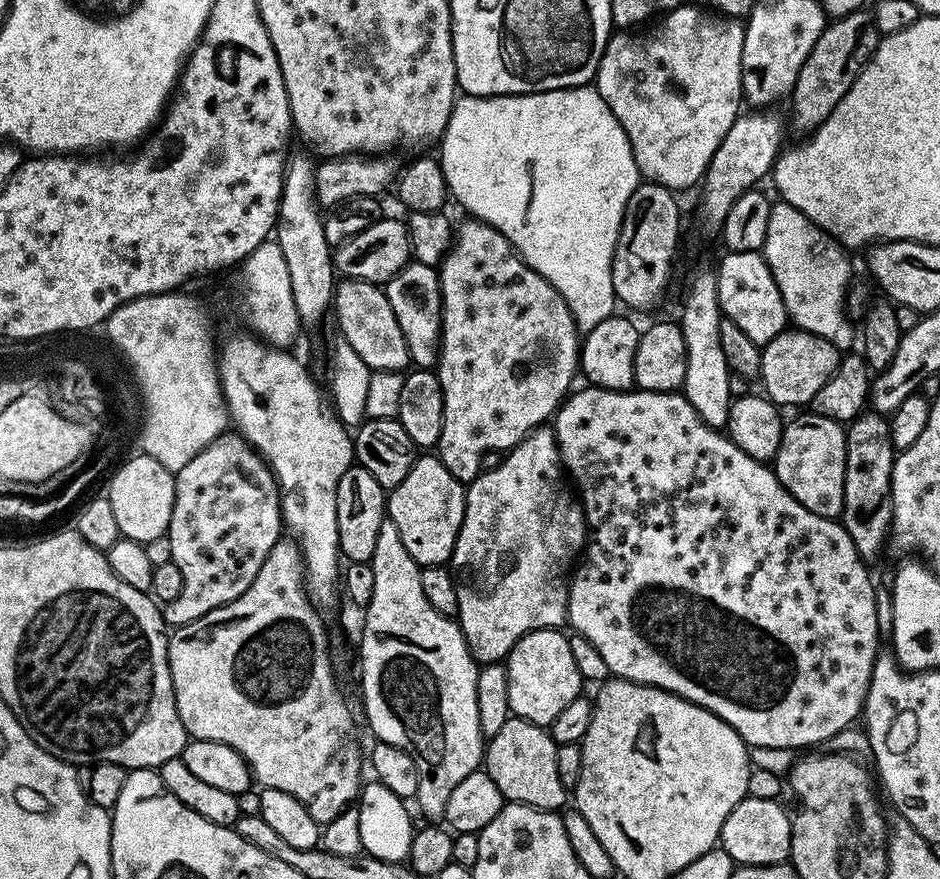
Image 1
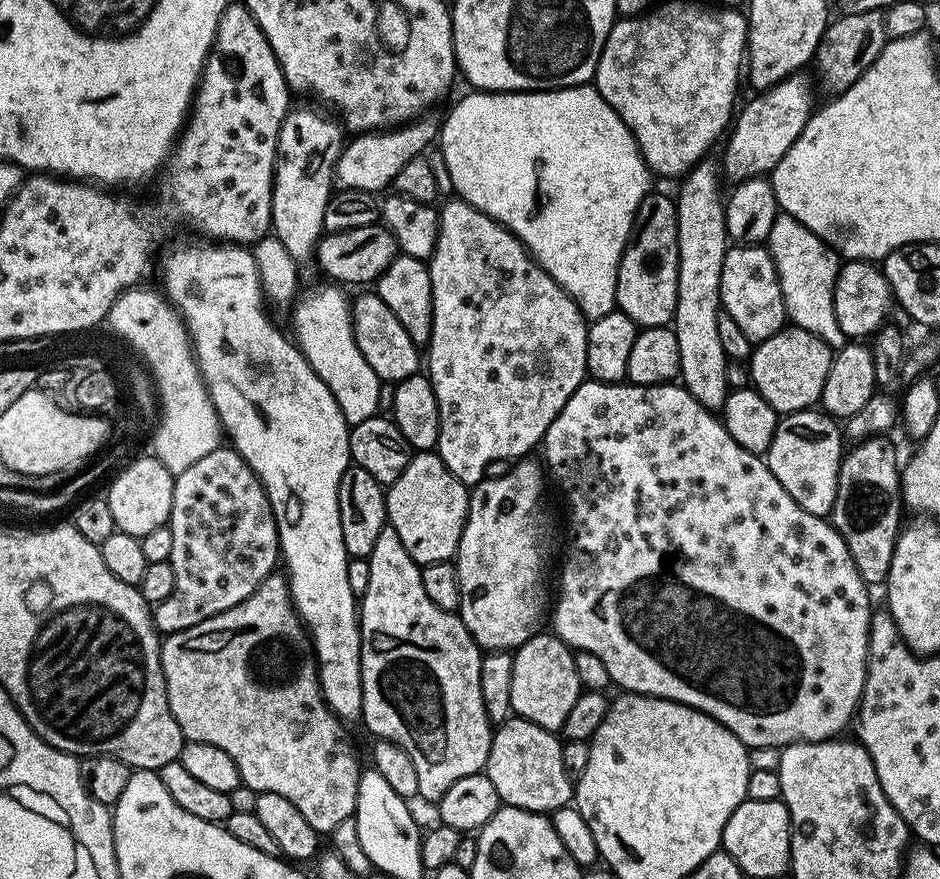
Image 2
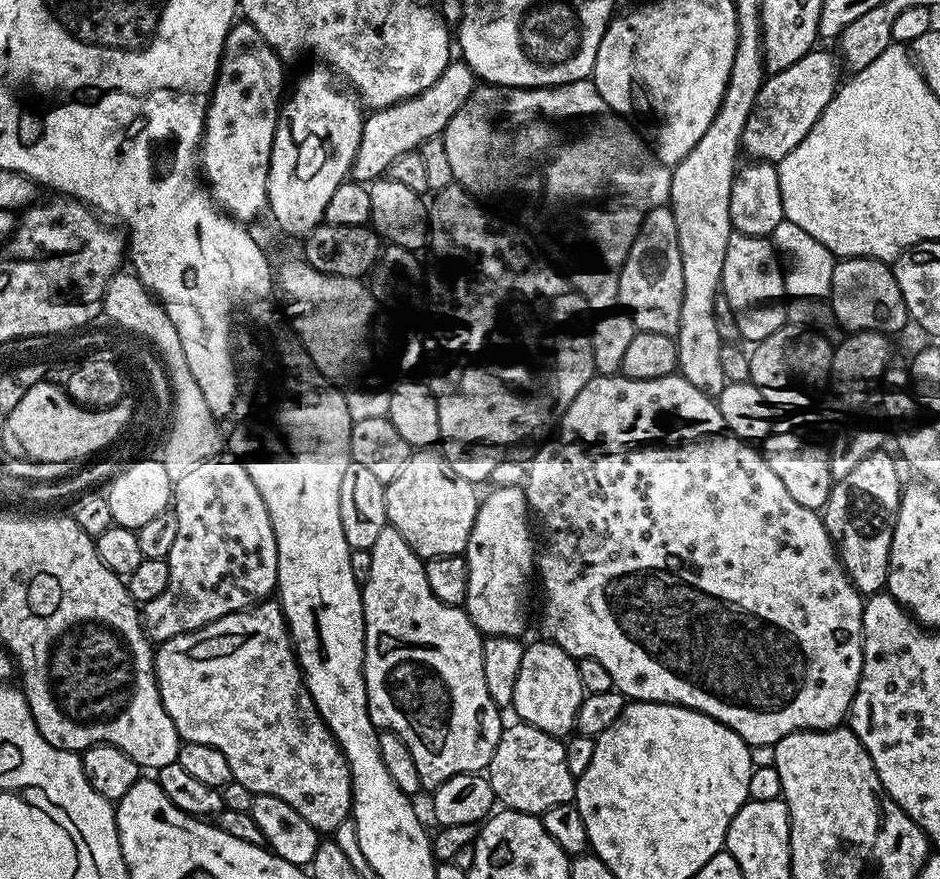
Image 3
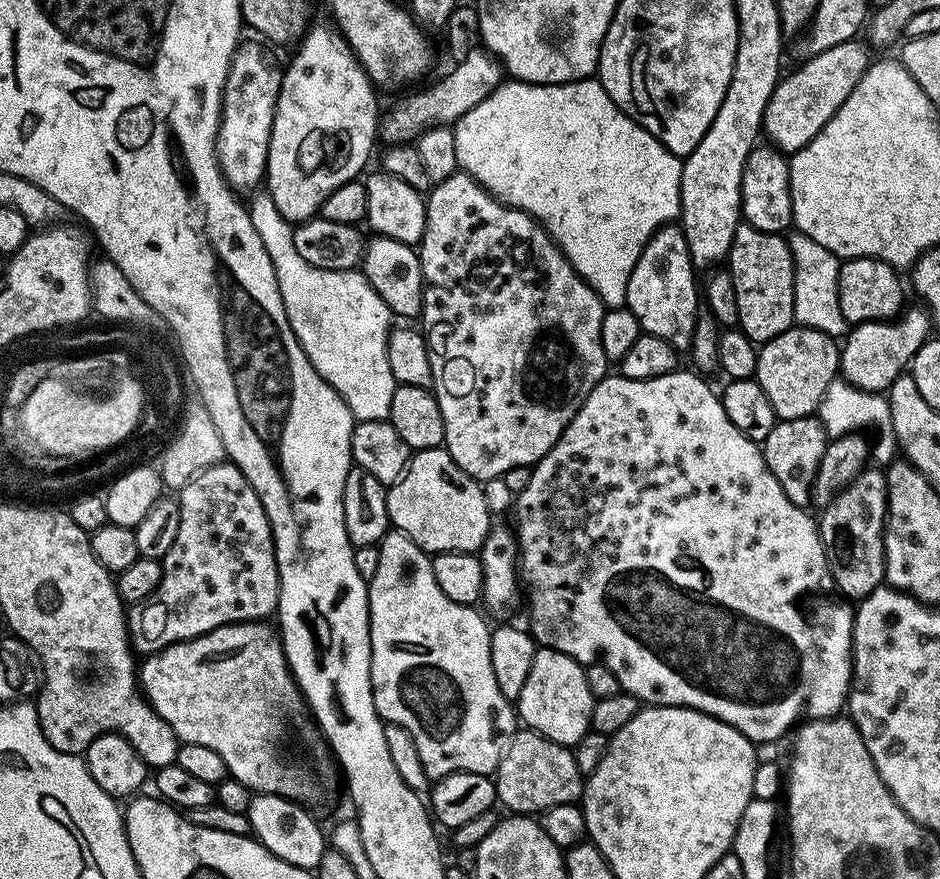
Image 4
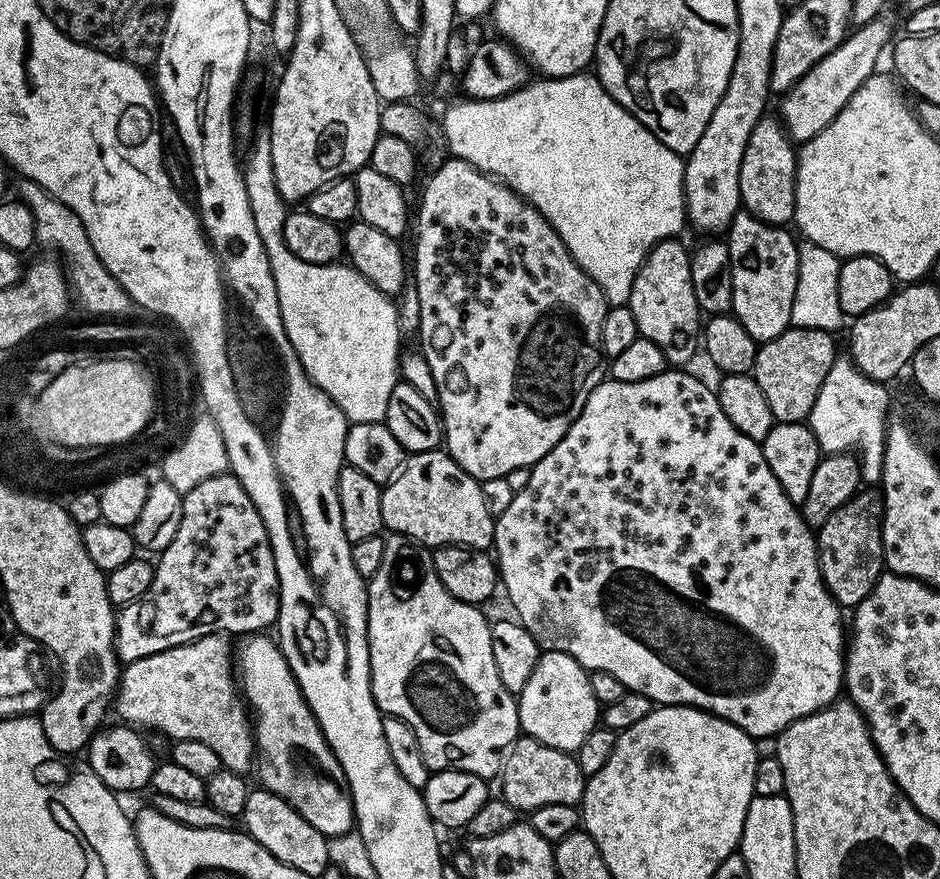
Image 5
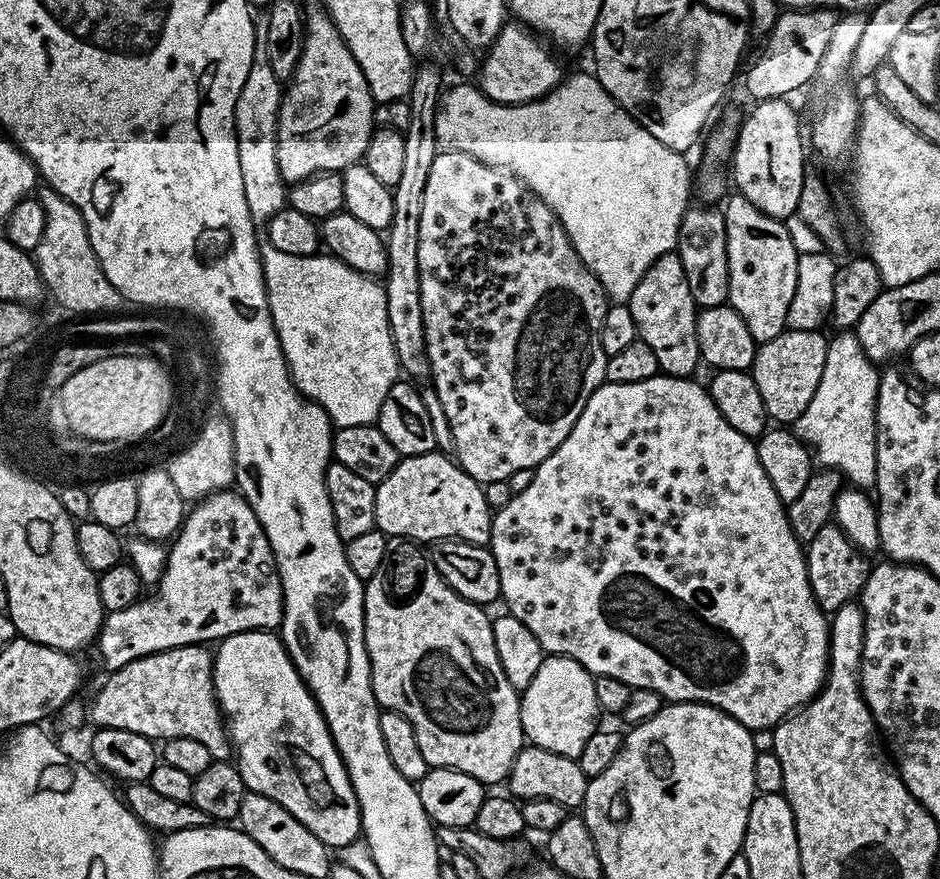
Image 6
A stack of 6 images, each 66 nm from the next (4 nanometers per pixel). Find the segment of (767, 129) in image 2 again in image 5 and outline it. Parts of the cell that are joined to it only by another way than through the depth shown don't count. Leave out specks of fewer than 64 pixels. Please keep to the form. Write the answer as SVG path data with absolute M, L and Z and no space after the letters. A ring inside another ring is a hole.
M888 14L875 16L870 22L849 31L844 41L817 62L809 72L789 88L780 104L779 119L793 141L814 138L850 102L850 98L877 71L880 55L885 55L892 36L892 20ZM856 31L856 32L855 32ZM889 39L889 40L888 40ZM885 47L885 48L884 48Z

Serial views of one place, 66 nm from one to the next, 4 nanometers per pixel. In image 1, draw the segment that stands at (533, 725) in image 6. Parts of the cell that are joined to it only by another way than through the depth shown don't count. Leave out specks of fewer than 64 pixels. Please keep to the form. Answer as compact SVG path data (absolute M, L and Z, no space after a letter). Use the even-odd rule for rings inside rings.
M539 628L530 634L526 634L510 650L506 661L508 669L508 685L510 686L510 706L512 715L520 716L541 726L550 726L558 714L562 714L565 706L570 706L574 698L582 694L582 681L578 674L578 666L574 666L574 654L570 654L570 642L568 636L558 628Z

